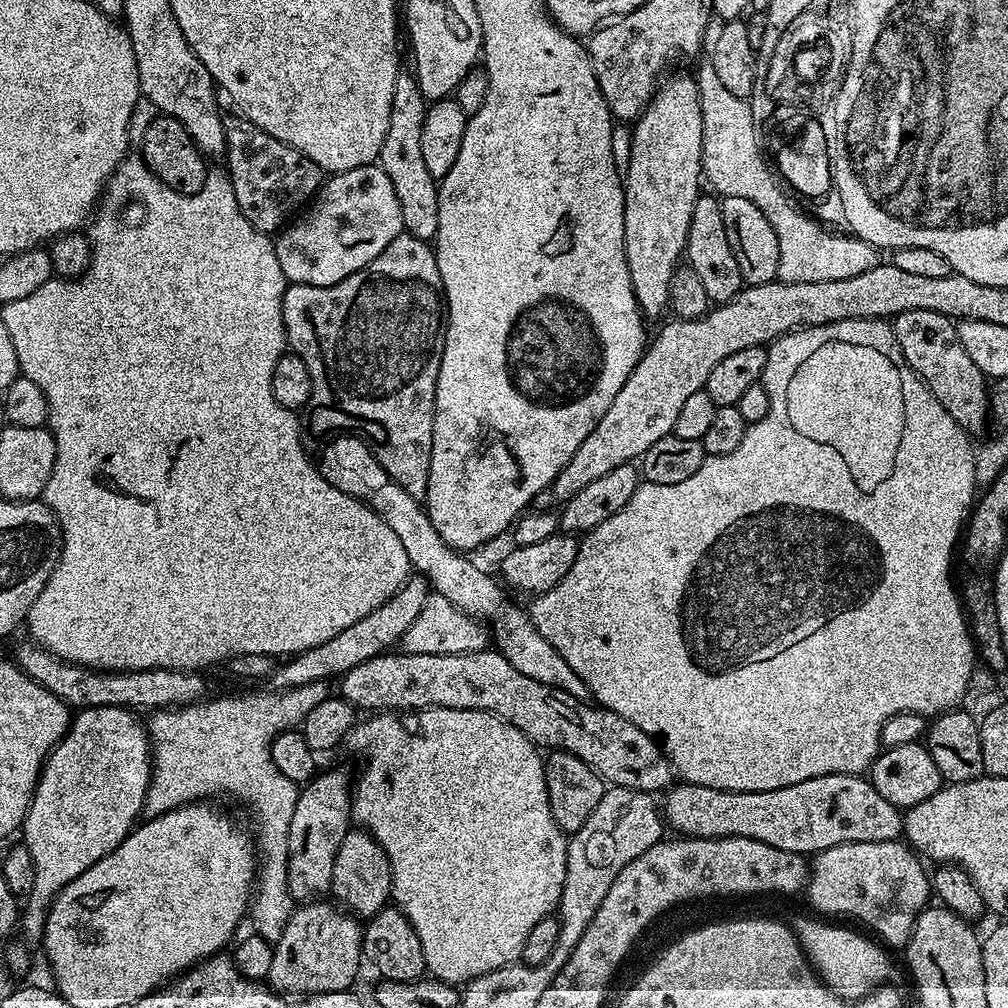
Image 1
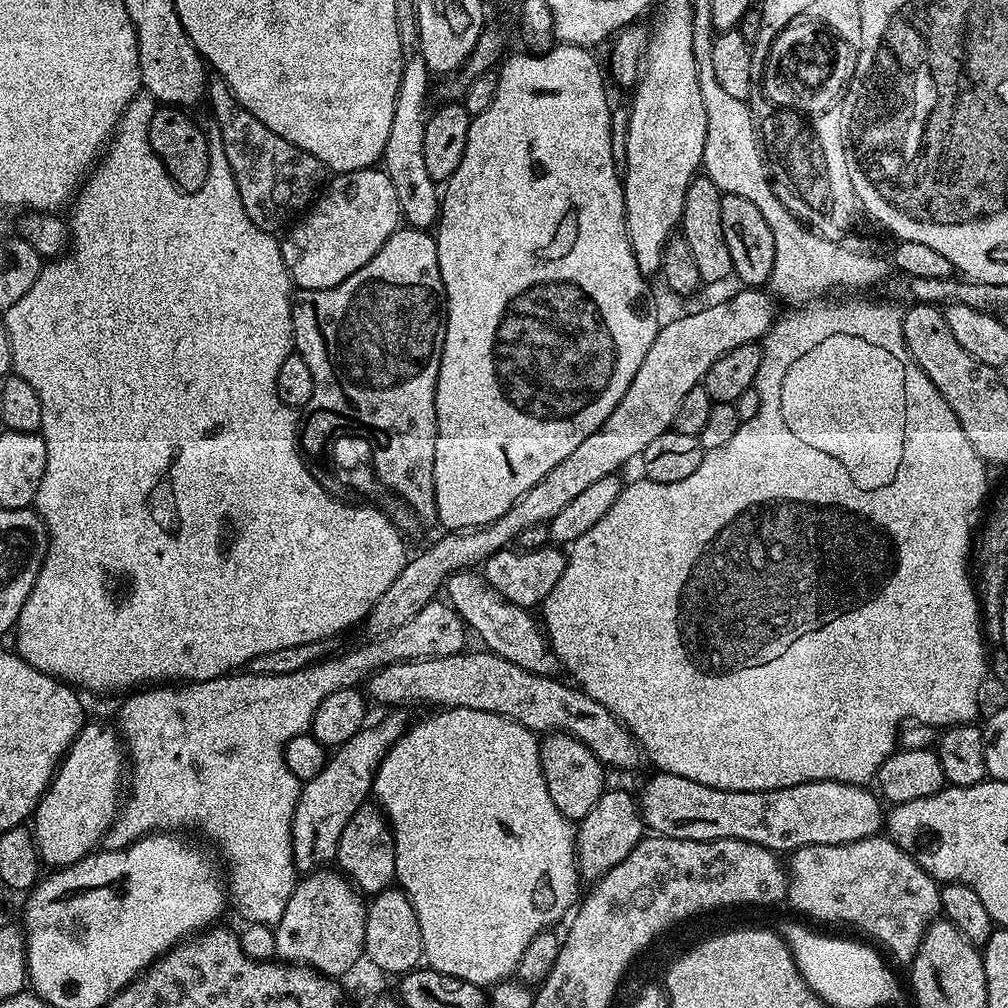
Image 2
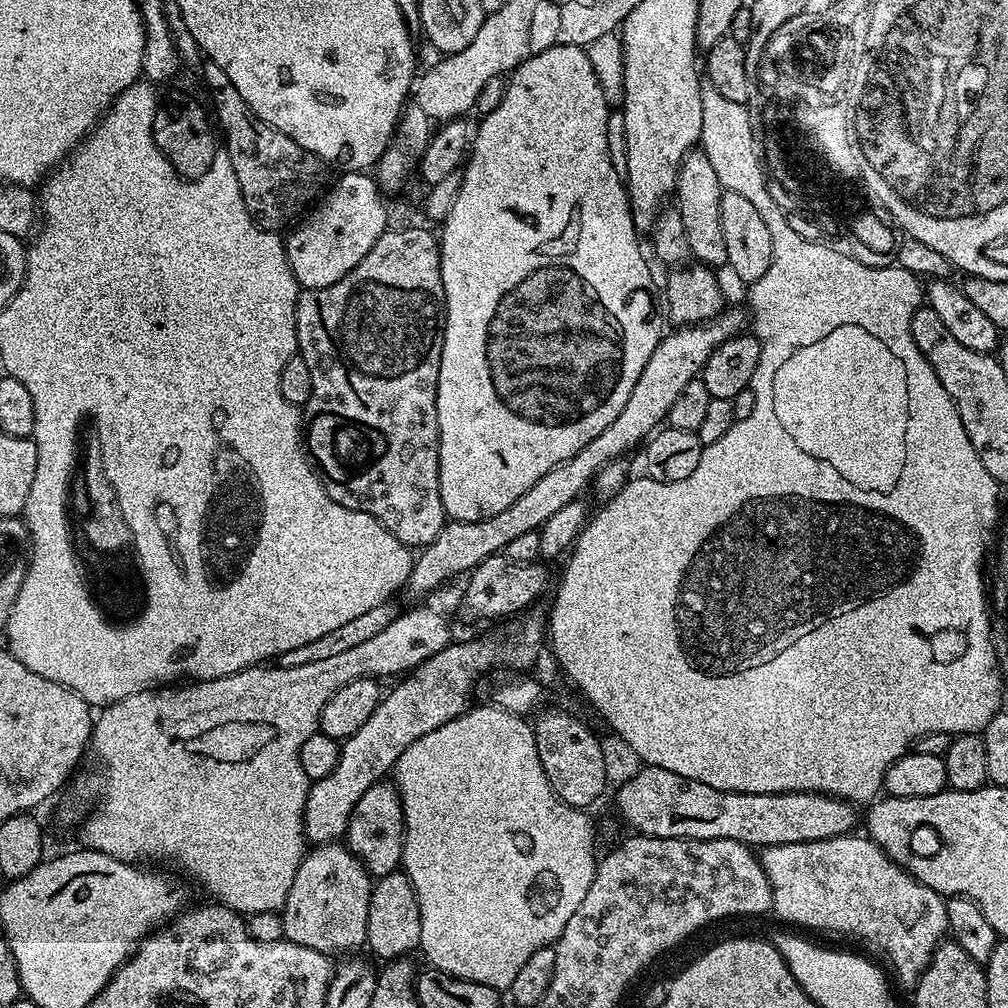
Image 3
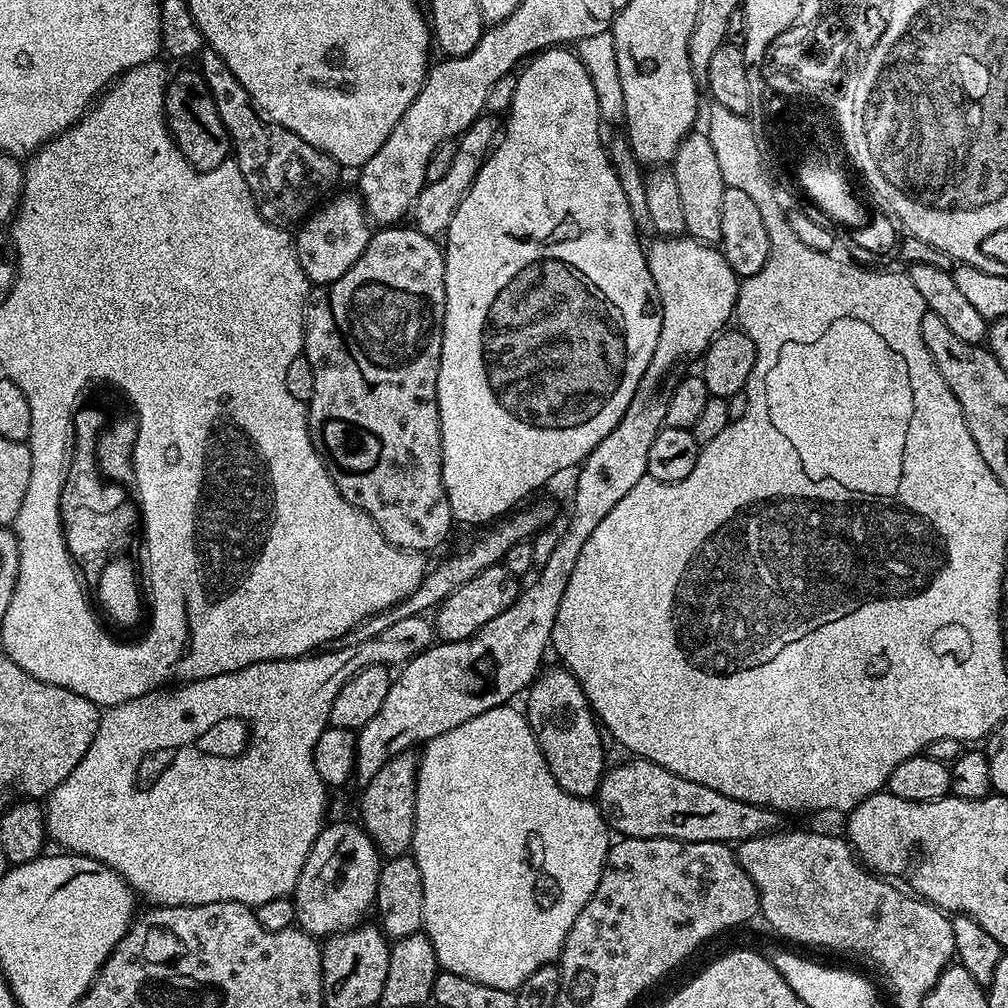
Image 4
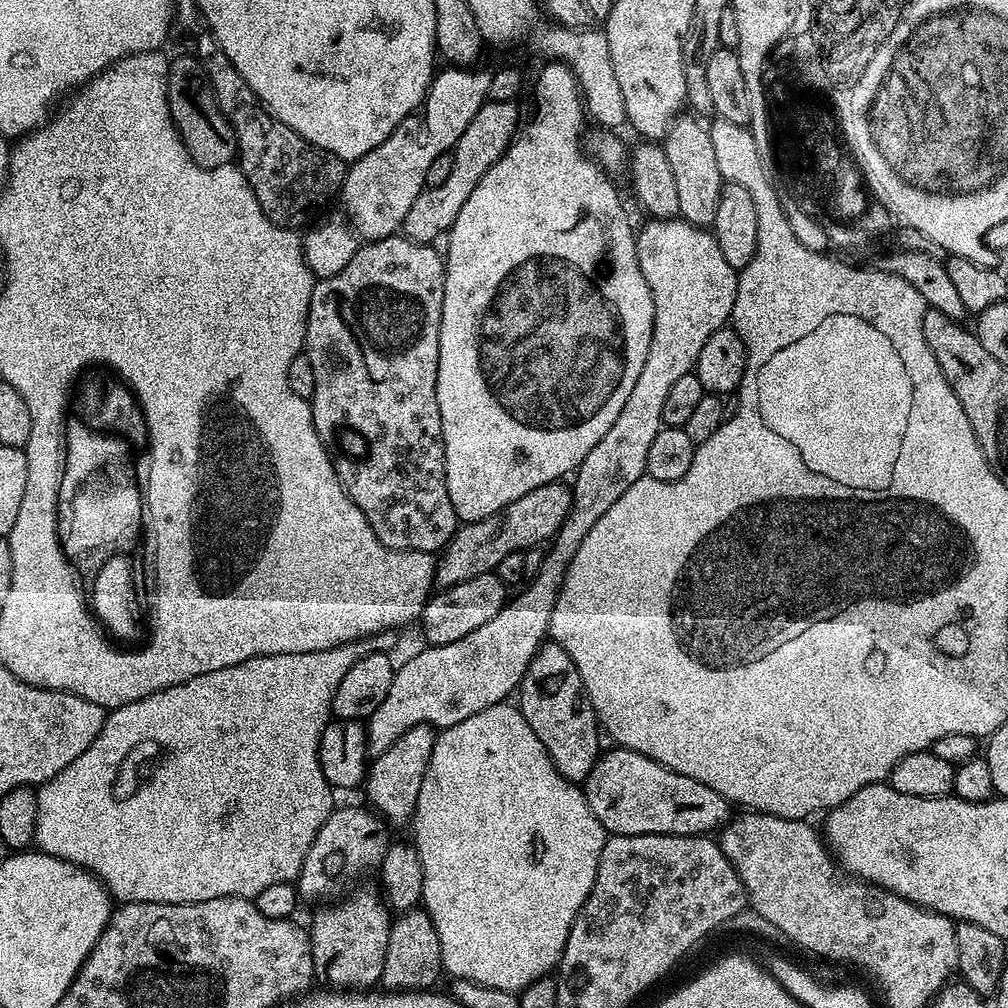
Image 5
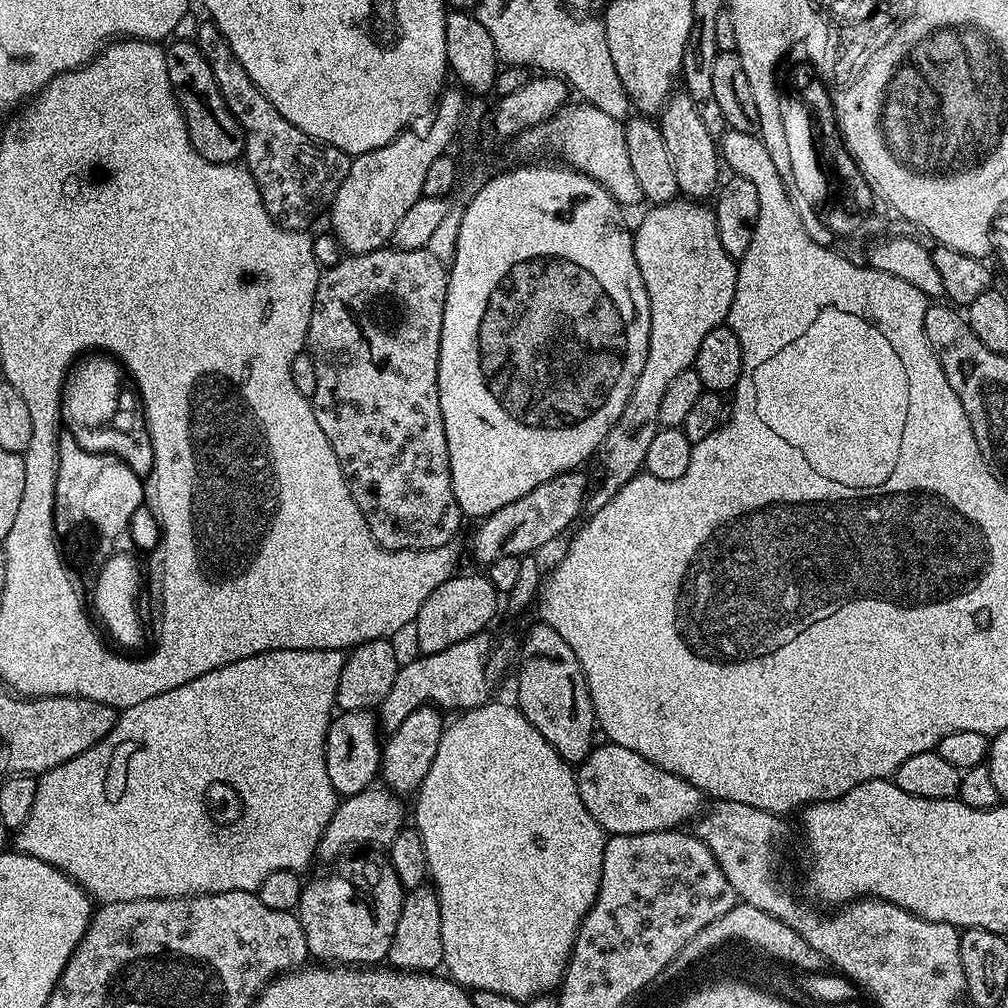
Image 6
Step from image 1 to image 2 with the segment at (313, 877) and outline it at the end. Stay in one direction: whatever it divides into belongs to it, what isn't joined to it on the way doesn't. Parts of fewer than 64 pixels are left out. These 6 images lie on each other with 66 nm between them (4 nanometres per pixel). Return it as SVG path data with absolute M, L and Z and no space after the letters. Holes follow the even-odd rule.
M403 711L389 712L392 713L382 717L378 724L369 723L361 728L350 742L329 755L314 778L303 781L292 819L292 849L297 873L311 873L335 861L338 838L342 838L346 822L350 822L350 818L354 818L357 810L372 796L372 783L378 766L394 742L406 731L404 716L400 713Z

